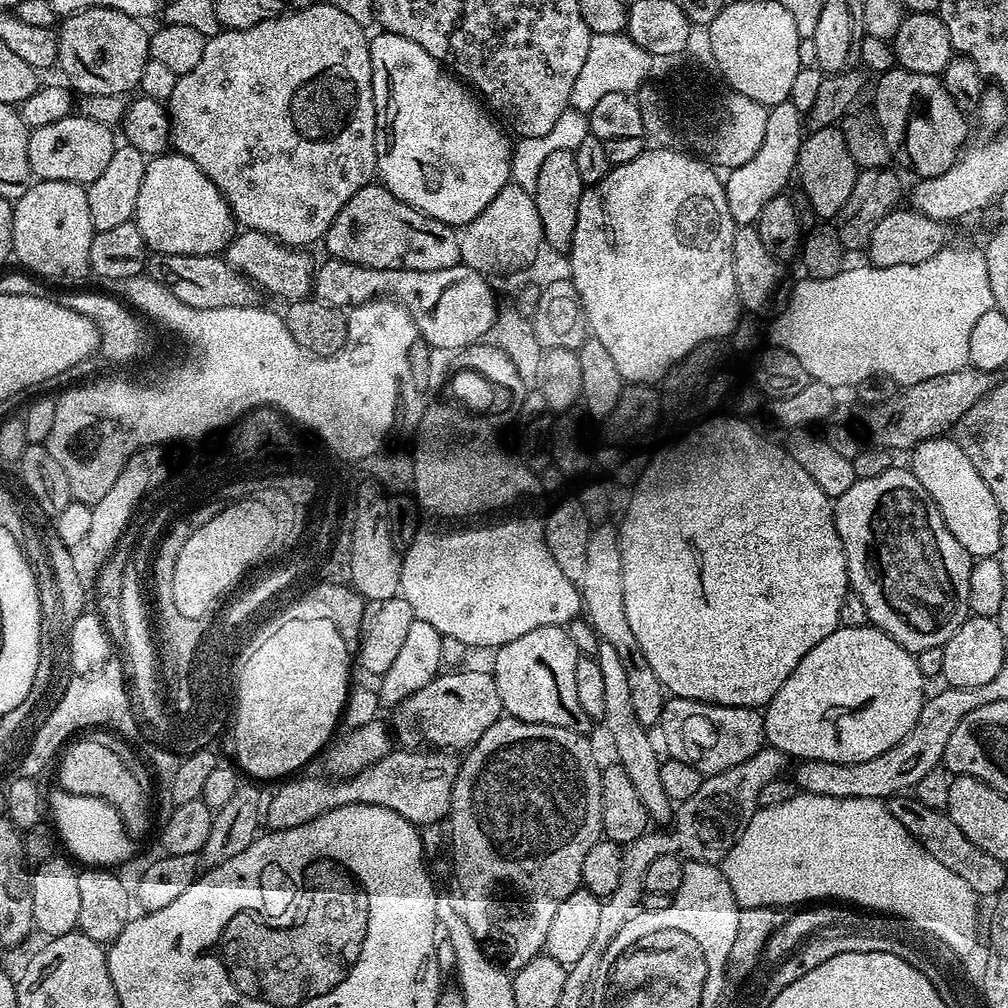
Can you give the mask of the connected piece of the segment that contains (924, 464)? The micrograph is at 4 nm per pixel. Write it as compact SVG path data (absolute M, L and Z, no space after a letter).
M947 435L935 436L933 440L911 449L911 456L910 471L918 482L922 482L922 490L926 490L926 494L930 494L938 506L950 534L958 538L958 542L973 558L996 556L1002 538L1002 513L998 510L998 502L994 502L994 494L990 494L990 486L982 482L978 470L974 470L974 462L962 454L955 439Z

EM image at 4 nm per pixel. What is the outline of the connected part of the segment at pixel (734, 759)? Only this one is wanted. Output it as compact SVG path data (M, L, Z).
M681 696L665 699L658 729L664 735L667 755L678 762L694 766L704 776L713 776L738 762L746 762L759 748L765 747L763 715L755 708L727 708L721 704L704 704Z

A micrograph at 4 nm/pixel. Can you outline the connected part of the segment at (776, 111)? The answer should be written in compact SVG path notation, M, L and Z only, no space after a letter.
M788 101L773 105L766 120L765 137L757 154L740 167L731 169L725 177L727 206L739 227L753 225L760 216L762 206L774 196L781 195L790 178L795 175L797 156L803 144L802 113Z

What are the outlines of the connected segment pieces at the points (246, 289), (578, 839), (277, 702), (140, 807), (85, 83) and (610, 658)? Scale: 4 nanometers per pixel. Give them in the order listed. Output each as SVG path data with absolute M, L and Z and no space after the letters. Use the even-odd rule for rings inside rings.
M190 254L153 255L150 268L165 286L182 302L194 306L198 310L210 310L218 306L250 306L257 307L261 302L261 293L255 284L238 270L228 265L223 255L191 256Z
M501 715L499 720L478 738L478 742L467 749L466 755L460 760L460 769L454 782L452 791L452 872L456 875L456 884L460 887L462 911L466 918L466 926L480 943L481 950L490 960L495 960L501 968L515 974L519 968L526 966L535 956L544 952L546 934L550 931L550 922L562 898L570 898L574 890L581 887L582 862L586 862L586 854L590 854L590 846L594 846L602 839L604 823L602 822L602 786L600 785L601 765L596 765L592 757L592 748L588 745L587 735L566 730L562 726L549 724L535 724L518 720L514 716Z
M304 618L304 624L287 624L271 629L268 635L261 639L258 650L250 654L248 665L242 666L240 720L234 725L237 760L235 763L245 773L248 771L250 775L257 776L252 777L257 781L299 773L296 771L311 756L318 755L320 747L322 752L325 745L333 739L332 731L335 730L336 723L341 723L350 687L348 660L350 664L350 650L346 642L342 642L338 626L334 626L334 622L326 618Z
M103 739L79 740L69 743L59 757L59 787L74 794L104 799L116 808L131 837L146 835L152 824L152 808L148 805L149 789L143 788L138 778L134 778L134 774L126 770L126 762L122 762L122 758L118 758L118 754L114 754L114 750L110 750Z
M91 8L63 17L58 28L58 68L64 71L63 79L77 93L86 96L123 96L131 93L131 88L139 89L142 66L150 58L149 33L144 28L141 21L126 18L126 14L109 8Z
M601 643L598 657L602 666L602 678L606 681L605 701L606 714L602 727L608 731L612 744L616 747L615 759L626 770L630 782L634 782L634 790L638 790L638 798L642 798L642 806L646 806L649 817L656 820L657 825L664 826L674 815L674 801L662 790L662 756L656 753L656 744L648 737L649 729L638 722L638 714L634 714L634 701L630 699L630 681L626 678L626 669L622 667L622 658L618 658L618 650L614 646Z

